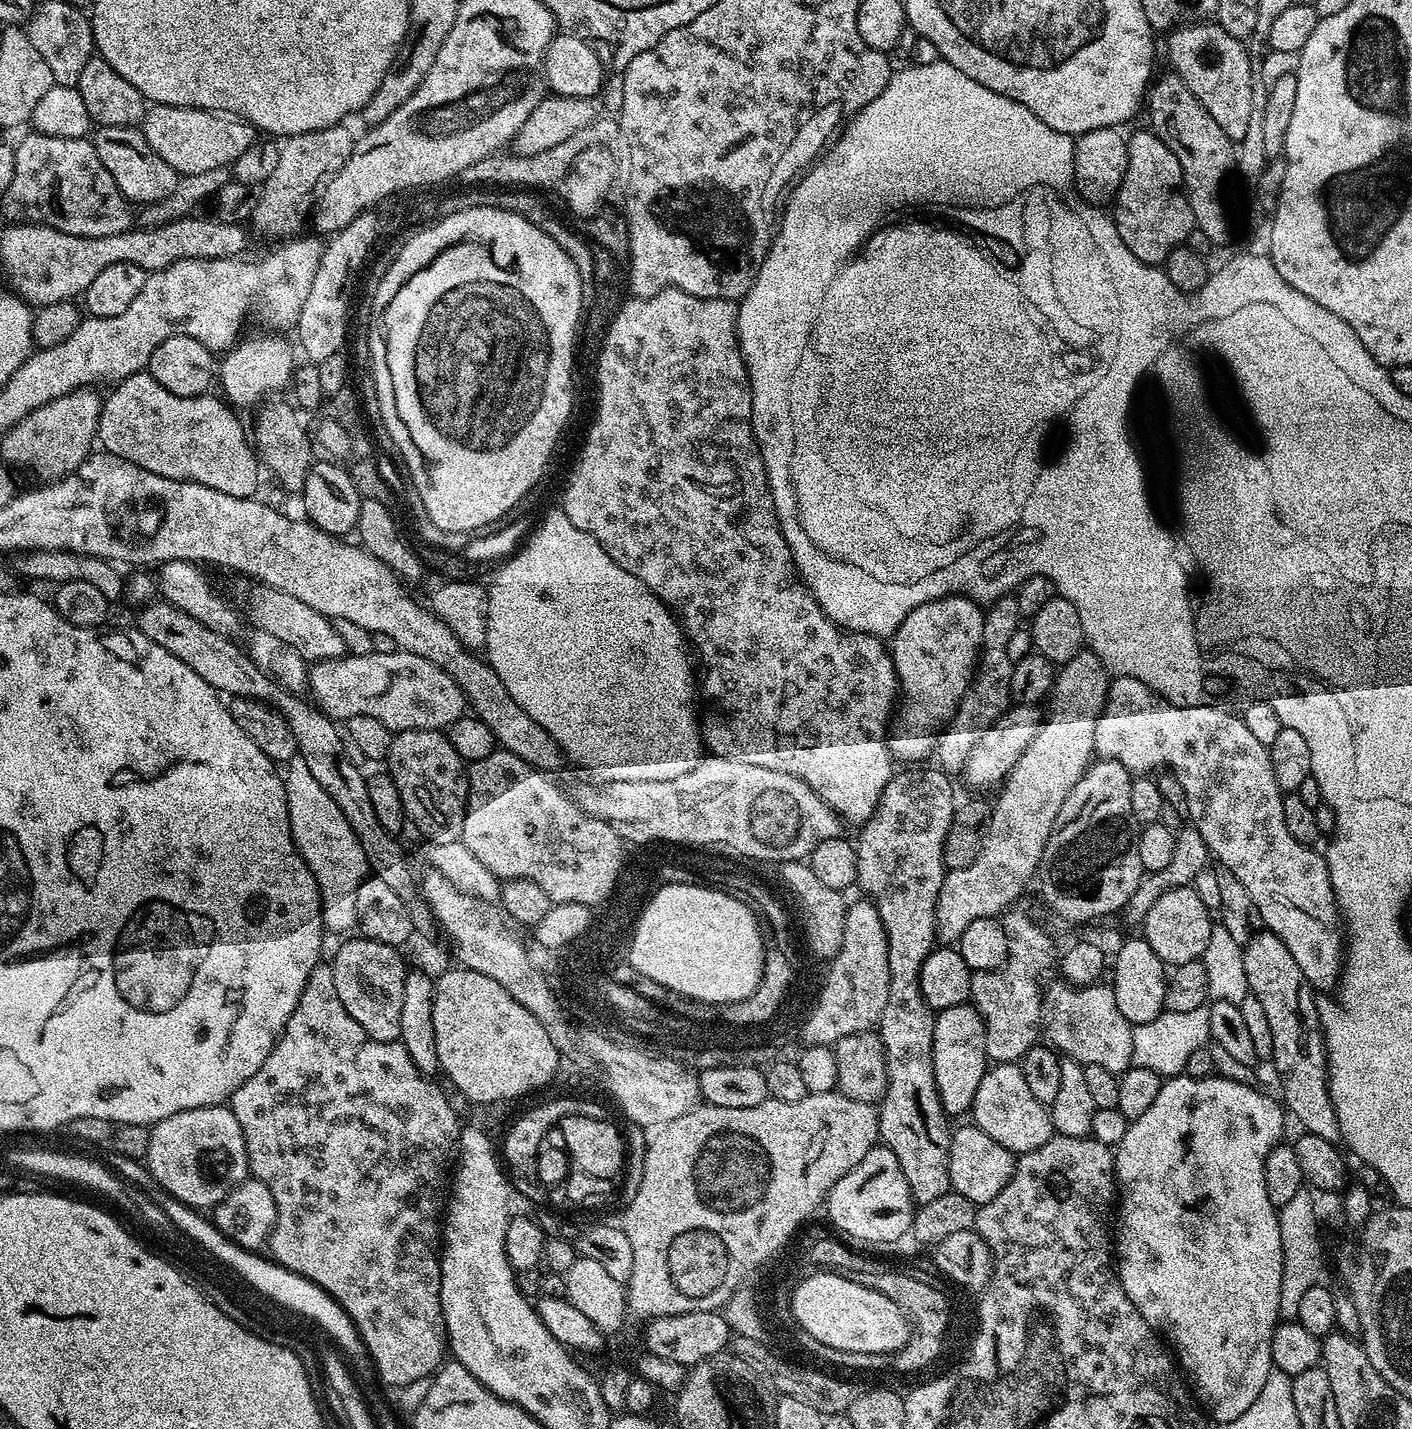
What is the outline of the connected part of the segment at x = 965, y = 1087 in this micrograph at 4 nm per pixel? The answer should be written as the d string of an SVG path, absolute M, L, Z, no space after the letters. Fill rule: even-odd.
M965 1002L958 1006L939 1009L935 1017L933 1036L933 1068L944 1109L949 1114L964 1112L973 1107L976 1091L986 1071L984 1034L986 1021L976 1008Z

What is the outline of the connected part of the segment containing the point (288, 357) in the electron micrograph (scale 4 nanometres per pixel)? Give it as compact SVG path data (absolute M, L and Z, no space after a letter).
M268 335L272 336L256 336L253 340L241 339L235 346L227 349L223 357L225 360L221 364L219 361L218 384L224 387L223 395L233 405L241 404L244 408L250 407L251 404L259 405L265 398L279 393L276 392L279 388L289 387L294 373L292 348L280 337L283 335Z

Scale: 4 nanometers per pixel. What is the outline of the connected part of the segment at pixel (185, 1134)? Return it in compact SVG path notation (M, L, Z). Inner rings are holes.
M228 1106L182 1110L151 1125L146 1167L170 1195L197 1210L215 1208L250 1176L242 1126Z

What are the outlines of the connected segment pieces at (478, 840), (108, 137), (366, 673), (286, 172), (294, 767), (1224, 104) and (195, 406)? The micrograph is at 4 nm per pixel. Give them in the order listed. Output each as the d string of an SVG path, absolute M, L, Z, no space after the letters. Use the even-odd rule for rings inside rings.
M497 750L481 760L467 765L468 809L464 819L463 844L486 869L501 882L526 878L538 882L551 898L553 905L578 903L581 906L600 904L617 891L624 866L626 842L606 822L586 814L551 780L547 771L528 764L514 754Z
M101 127L97 132L94 143L98 150L98 158L102 158L102 166L110 170L110 178L118 182L118 190L122 190L122 194L129 202L136 206L143 206L174 194L180 176L172 169L170 162L166 162L166 158L159 156L154 146L150 146L150 142L146 142L144 133L139 127Z
M372 651L368 655L345 655L338 659L322 660L313 663L309 673L310 692L313 701L325 716L337 722L345 722L353 717L370 717L382 722L383 726L395 734L406 730L447 730L455 720L466 712L464 691L450 678L446 670L434 666L418 654L396 651L380 654Z
M341 122L322 130L290 136L279 145L278 166L269 180L262 185L260 201L258 206L254 206L250 217L253 229L256 227L264 236L280 236L279 238L295 237L303 229L300 227L313 211L318 189L356 151L357 137L352 136L348 126L347 123Z
M293 758L287 761L286 768L288 772L285 771L283 777L292 841L318 882L324 927L329 933L351 933L357 927L358 886L362 886L369 875L366 854L362 854L362 846L354 830L350 830L346 814L342 814L334 798L322 790L322 782L316 781L314 774L310 774L306 762Z
M1194 22L1192 26L1182 26L1179 25L1175 27L1172 31L1174 31L1168 38L1168 42L1166 44L1168 48L1168 56L1170 58L1171 64L1174 66L1175 70L1178 72L1179 75L1177 77L1181 80L1181 83L1185 88L1189 89L1189 91L1193 94L1193 96L1201 103L1203 108L1205 108L1218 126L1223 130L1226 137L1228 137L1232 142L1239 141L1246 136L1246 124L1248 120L1254 116L1254 110L1252 110L1252 76L1254 80L1254 68L1252 72L1252 68L1250 66L1250 58L1244 48L1245 43L1238 38L1234 38L1230 36L1227 32L1223 29L1218 27L1215 23L1212 22Z
M147 371L126 377L109 392L112 393L103 397L100 406L98 444L103 451L118 458L126 458L126 462L134 462L134 466L142 466L150 470L150 474L158 474L162 478L198 482L202 486L210 486L210 490L222 490L222 494L230 494L234 498L252 498L257 495L256 487L260 484L262 473L258 453L249 433L248 436L244 433L243 422L231 412L233 409L219 395L170 394L170 390L166 390L166 386L159 384Z

